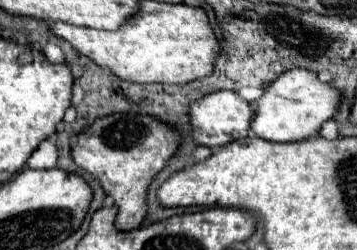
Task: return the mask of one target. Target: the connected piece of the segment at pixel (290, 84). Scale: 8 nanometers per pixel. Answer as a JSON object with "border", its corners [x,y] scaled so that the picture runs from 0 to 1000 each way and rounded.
{"border":[[[815,272],[754,328],[737,384],[709,408],[709,480],[697,528],[754,568],[854,560],[866,544],[882,544],[910,480],[933,472],[933,456],[944,448],[944,416],[950,368],[927,336],[894,328],[888,304],[866,280]]]}

